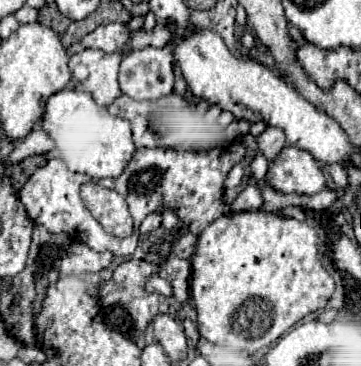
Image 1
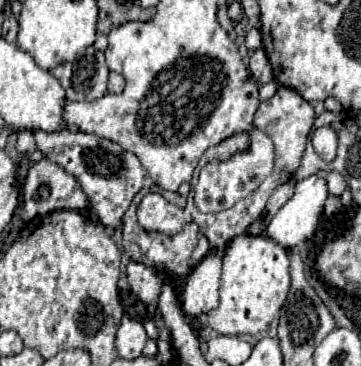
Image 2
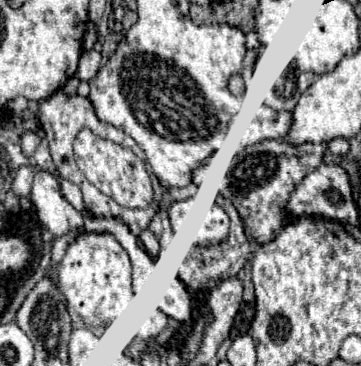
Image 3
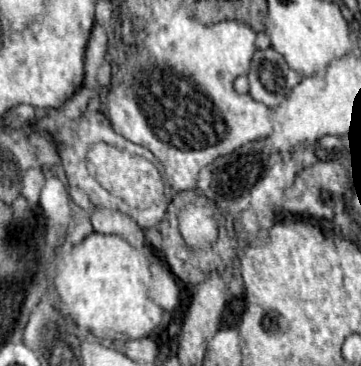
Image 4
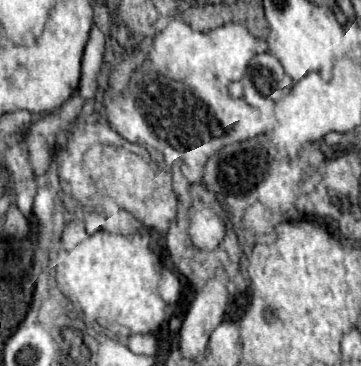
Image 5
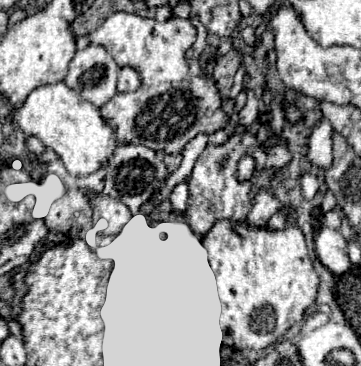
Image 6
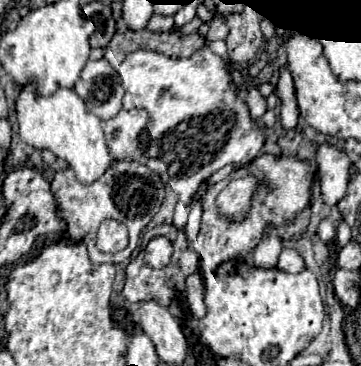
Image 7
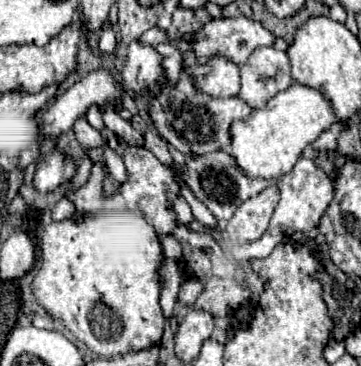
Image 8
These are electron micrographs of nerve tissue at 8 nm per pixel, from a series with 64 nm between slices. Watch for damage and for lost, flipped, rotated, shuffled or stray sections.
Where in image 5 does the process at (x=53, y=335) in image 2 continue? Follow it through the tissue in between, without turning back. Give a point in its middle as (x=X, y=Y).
(x=309, y=290)

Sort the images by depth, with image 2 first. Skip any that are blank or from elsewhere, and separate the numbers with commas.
2, 3, 4, 5, 7, 6, 8, 1

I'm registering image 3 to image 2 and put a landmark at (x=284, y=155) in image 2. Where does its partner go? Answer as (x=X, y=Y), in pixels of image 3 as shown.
(x=65, y=151)

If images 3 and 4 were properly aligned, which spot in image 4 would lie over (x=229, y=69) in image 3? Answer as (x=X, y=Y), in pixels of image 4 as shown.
(x=236, y=68)

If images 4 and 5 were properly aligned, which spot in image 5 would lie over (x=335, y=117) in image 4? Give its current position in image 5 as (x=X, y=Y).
(x=341, y=113)

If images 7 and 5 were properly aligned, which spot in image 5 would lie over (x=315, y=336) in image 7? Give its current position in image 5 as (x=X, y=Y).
(x=62, y=297)

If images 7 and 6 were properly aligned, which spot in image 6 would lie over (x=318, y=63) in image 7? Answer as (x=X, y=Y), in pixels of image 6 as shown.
(x=299, y=27)

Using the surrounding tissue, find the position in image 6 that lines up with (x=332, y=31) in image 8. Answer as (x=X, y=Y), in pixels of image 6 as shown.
(x=26, y=33)

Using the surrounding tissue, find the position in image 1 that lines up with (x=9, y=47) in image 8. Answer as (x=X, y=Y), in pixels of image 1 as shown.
(x=357, y=49)

